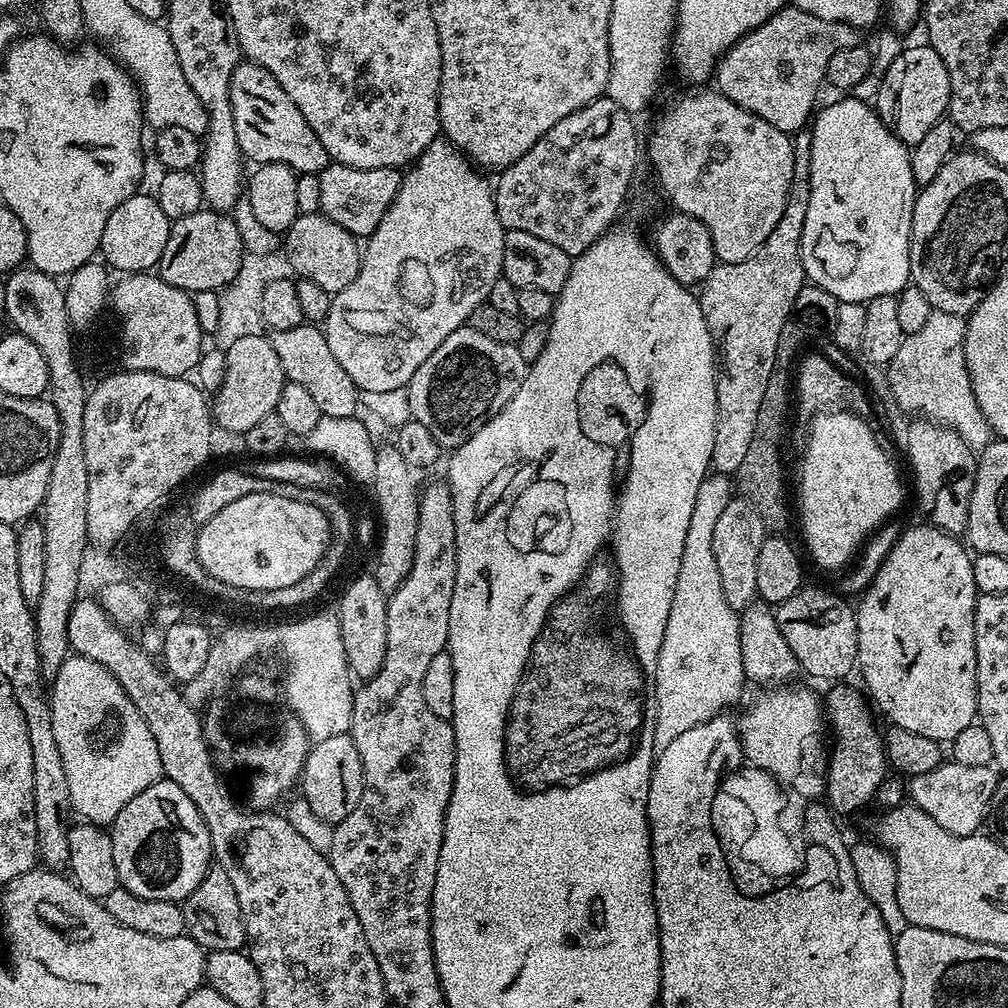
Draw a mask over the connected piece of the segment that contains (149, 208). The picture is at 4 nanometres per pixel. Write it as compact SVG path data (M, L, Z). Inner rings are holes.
M137 194L126 198L124 202L116 210L114 214L110 214L106 219L106 230L102 232L101 244L99 246L99 255L102 254L103 263L109 269L117 268L120 274L144 274L149 270L155 269L162 258L162 250L166 250L166 238L170 238L170 230L172 229L172 221L166 218L166 214L162 214L162 206L158 206L155 195Z

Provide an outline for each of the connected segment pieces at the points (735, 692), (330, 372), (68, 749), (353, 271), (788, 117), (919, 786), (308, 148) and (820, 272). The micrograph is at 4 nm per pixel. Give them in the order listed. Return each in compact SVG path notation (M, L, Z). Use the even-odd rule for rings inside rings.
M717 471L705 476L702 486L698 486L698 498L694 498L694 515L690 518L690 530L686 532L678 586L674 586L674 602L670 602L670 618L666 618L666 634L662 634L662 650L658 650L654 726L654 746L658 750L670 746L678 734L686 734L686 730L694 730L694 726L721 715L727 709L724 707L734 703L744 692L746 677L742 666L740 617L730 602L726 602L726 594L722 594L722 574L718 574L718 561L714 559L714 522L718 522L722 510L730 506L733 498L733 481Z
M305 322L294 326L294 330L272 332L270 339L274 354L278 354L285 381L303 386L313 396L321 416L346 418L357 415L361 407L361 391L356 387L354 378L350 378L350 374L342 370L338 358L334 358L334 353L330 350L330 342L326 342L323 331L315 323Z
M69 655L60 668L60 673L51 681L50 699L54 739L58 741L62 767L66 770L70 785L73 813L89 824L111 826L114 818L118 818L122 806L130 802L130 798L138 798L142 790L146 790L164 776L162 758L158 758L158 742L154 742L154 734L150 734L150 726L146 726L144 715L136 709L134 702L130 702L118 678L114 678L114 674L97 660Z
M320 212L297 216L283 237L282 252L288 255L288 264L299 279L314 282L327 292L335 294L346 290L346 286L358 278L362 248L357 237Z
M789 6L743 36L720 57L714 73L715 87L730 98L734 106L742 106L742 110L766 118L766 122L778 126L778 130L795 134L809 123L817 107L816 95L820 84L825 83L830 58L834 58L840 48L857 47L861 43L860 36L857 29L847 24L831 24L814 18L814 14L806 14L806 10Z
M942 762L930 774L918 774L910 780L910 800L942 830L955 836L975 836L981 831L980 823L990 816L992 799L996 793L998 772L992 766L962 766L955 762Z
M251 62L237 64L230 78L230 106L234 110L238 146L253 165L285 164L298 174L319 174L323 168L328 167L330 161L326 146L318 142L318 134L310 130L306 118L302 118L302 110L290 102L290 94L278 86L278 78L274 78L270 70Z
M836 98L833 104L821 107L815 113L810 124L812 142L810 144L810 206L806 206L806 226L802 226L802 242L800 243L800 257L804 267L805 277L811 283L834 294L834 298L840 303L858 302L867 304L869 300L879 296L896 296L903 288L909 287L912 271L910 270L910 242L912 241L912 215L914 214L914 202L918 191L912 173L912 153L909 145L906 145L884 125L879 112L871 103L863 104L860 100L848 100L852 98Z

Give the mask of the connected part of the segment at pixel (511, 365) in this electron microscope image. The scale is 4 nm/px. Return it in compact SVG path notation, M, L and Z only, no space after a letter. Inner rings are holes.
M465 326L454 330L418 370L410 378L406 386L409 394L411 419L417 420L430 430L440 444L441 449L455 450L460 445L467 442L477 430L482 427L492 416L496 416L518 394L518 386L522 386L524 376L528 372L529 363L524 361L517 345L506 342L493 342L491 338L486 338L486 334L478 334L471 326Z

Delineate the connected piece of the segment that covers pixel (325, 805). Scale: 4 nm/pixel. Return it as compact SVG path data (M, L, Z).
M351 735L315 741L308 749L308 757L298 784L301 789L304 787L302 799L310 802L310 810L314 810L314 814L318 814L322 822L333 826L342 823L346 814L350 814L354 806L358 806L364 785L362 758Z

